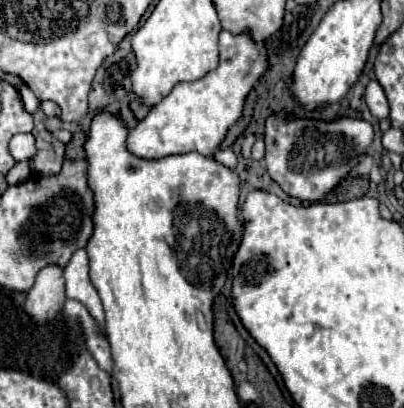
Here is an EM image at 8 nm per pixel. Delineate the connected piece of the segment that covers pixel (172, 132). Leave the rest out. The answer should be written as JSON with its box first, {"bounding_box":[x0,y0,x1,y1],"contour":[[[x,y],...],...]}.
{"bounding_box":[126,31,266,159],"contour":[[[220,31],[220,65],[194,83],[178,83],[170,95],[166,95],[134,129],[128,131],[126,149],[142,159],[162,159],[168,155],[196,151],[200,155],[212,155],[224,141],[226,131],[240,119],[244,99],[252,87],[256,87],[260,75],[266,71],[266,47],[254,43],[248,33],[232,35]]]}

